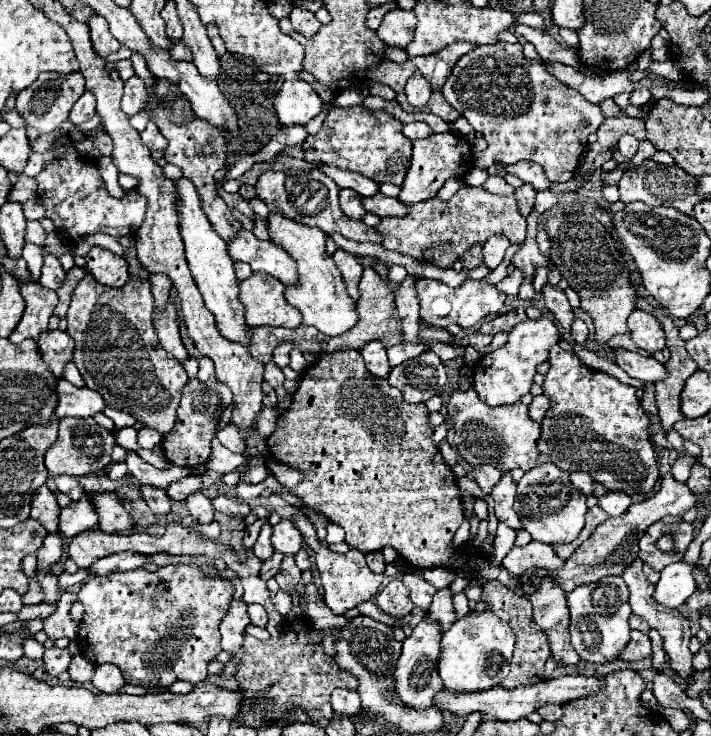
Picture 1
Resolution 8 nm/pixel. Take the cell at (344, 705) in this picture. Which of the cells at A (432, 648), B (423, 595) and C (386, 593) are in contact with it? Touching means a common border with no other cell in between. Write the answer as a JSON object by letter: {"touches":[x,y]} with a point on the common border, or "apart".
{"A":"apart","B":"apart","C":"apart"}

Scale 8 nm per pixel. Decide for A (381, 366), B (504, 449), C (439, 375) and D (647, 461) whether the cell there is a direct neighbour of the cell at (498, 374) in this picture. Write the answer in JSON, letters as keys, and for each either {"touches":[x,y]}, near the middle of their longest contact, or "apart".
{"A":"apart","B":{"touches":[490,405]},"C":"apart","D":{"touches":[549,350]}}

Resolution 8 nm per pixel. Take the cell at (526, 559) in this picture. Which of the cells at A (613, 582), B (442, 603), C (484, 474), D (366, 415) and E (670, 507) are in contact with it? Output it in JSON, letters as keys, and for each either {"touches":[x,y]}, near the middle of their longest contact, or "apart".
{"A":"apart","B":"apart","C":"apart","D":{"touches":[510,572]},"E":{"touches":[558,569]}}

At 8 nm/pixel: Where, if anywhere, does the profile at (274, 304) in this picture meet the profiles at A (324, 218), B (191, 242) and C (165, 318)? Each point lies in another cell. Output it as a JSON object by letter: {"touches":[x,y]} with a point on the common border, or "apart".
{"A":"apart","B":{"touches":[242,304]},"C":"apart"}

